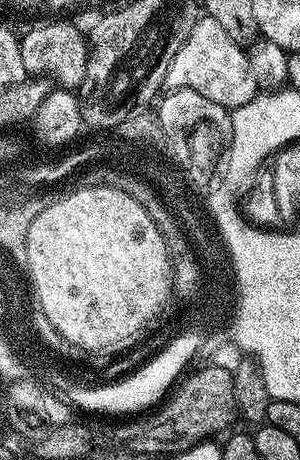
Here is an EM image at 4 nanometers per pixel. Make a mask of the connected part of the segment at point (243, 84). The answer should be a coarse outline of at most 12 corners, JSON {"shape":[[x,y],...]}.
{"shape":[[199,17],[165,85],[214,108],[260,90],[243,43]]}

